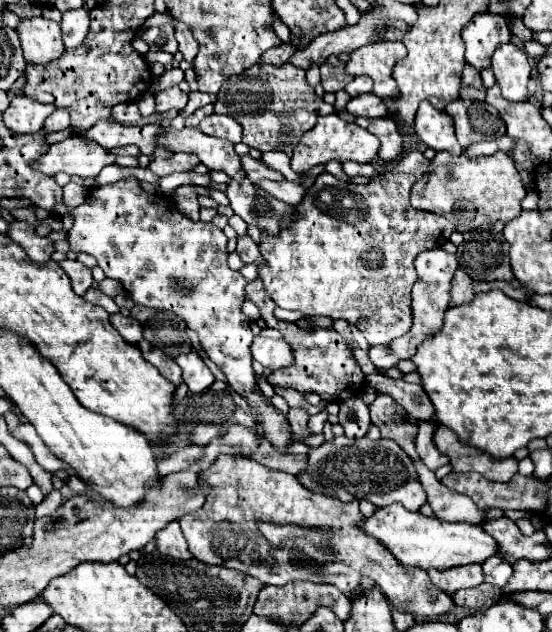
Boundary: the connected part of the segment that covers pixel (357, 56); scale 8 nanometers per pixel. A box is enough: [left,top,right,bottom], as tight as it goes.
[346,41,406,99]

